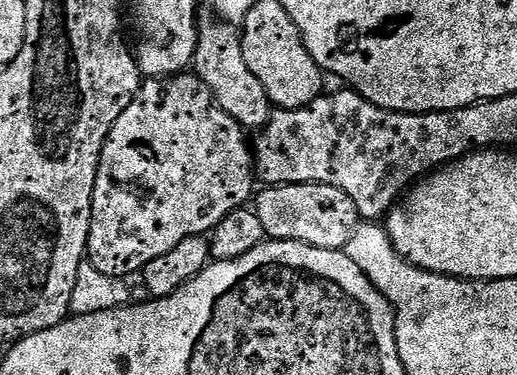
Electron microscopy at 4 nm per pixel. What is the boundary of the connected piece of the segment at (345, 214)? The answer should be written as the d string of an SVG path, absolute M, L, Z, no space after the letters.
M281 183L278 185L267 185L262 189L264 191L260 195L258 192L254 196L253 210L257 221L261 221L261 229L268 240L280 239L281 241L293 241L294 243L313 245L317 249L342 251L346 248L349 237L361 222L359 210L353 205L353 201L349 201L348 195L341 193L341 189L333 189L333 185L321 185L320 183Z

